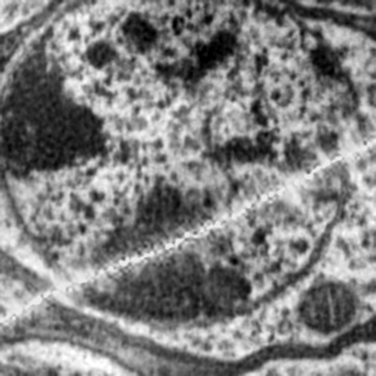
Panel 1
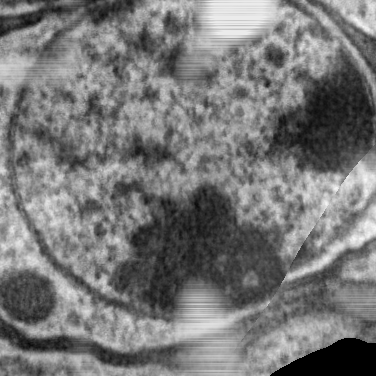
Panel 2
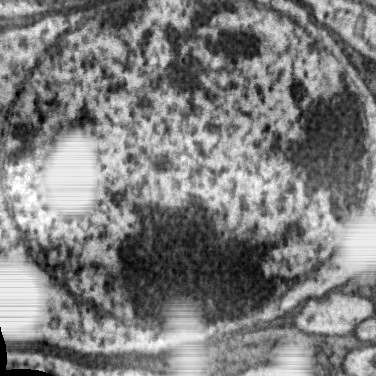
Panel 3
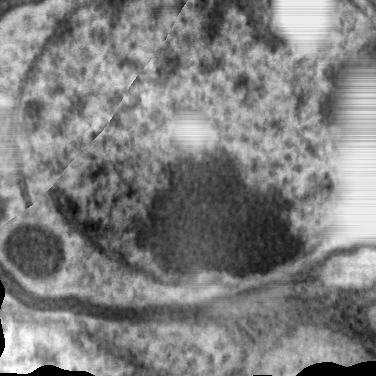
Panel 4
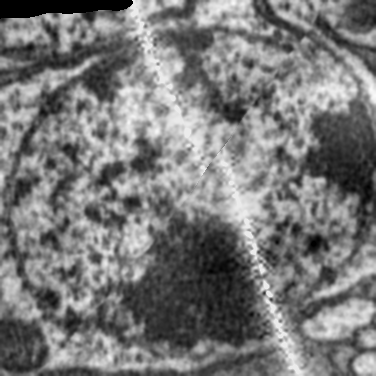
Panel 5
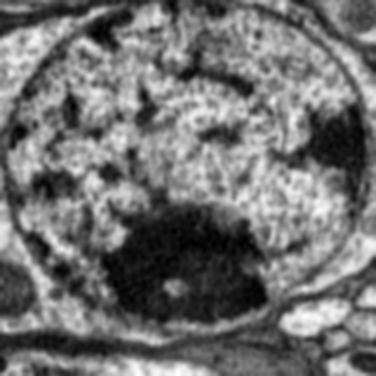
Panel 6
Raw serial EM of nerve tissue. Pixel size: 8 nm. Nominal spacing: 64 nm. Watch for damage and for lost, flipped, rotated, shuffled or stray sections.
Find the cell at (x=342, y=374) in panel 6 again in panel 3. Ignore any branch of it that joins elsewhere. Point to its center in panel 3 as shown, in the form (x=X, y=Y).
(x=373, y=364)

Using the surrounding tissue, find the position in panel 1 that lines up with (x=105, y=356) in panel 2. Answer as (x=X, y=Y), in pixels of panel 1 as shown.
(x=252, y=364)

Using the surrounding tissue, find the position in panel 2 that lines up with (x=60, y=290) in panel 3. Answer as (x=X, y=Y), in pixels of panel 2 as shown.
(x=77, y=287)

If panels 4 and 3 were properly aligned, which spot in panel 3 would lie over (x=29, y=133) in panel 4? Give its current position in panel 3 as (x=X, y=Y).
(x=18, y=156)

